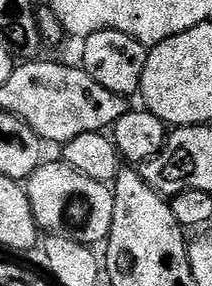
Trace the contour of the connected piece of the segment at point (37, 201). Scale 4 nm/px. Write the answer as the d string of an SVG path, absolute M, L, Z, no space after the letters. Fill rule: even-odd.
M45 161L35 169L33 175L29 176L24 189L31 203L37 226L42 232L61 235L64 239L74 239L86 245L101 245L108 240L111 233L111 217L115 217L115 201L112 190L106 184L91 181L91 177L83 177L79 169L71 169L71 165L67 165L64 161L57 163Z

